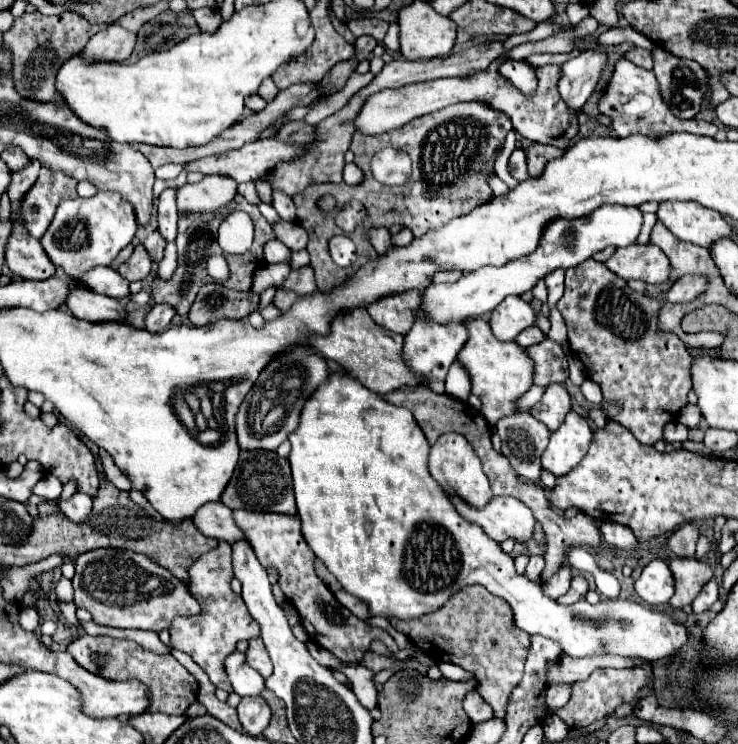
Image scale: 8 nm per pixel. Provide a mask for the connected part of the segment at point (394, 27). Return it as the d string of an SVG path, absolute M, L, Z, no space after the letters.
M390 22L390 30L388 30L386 38L382 40L382 44L388 50L398 50L398 24L396 22Z

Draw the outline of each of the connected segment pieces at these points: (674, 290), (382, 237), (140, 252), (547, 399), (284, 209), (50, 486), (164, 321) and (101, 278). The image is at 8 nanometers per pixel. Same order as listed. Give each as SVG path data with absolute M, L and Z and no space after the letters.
M682 276L666 294L666 301L676 303L681 297L681 303L687 303L698 298L707 288L706 276Z
M374 228L370 232L370 242L374 244L374 248L376 248L378 254L386 254L390 248L394 248L392 236L390 236L390 232L386 228Z
M138 244L134 248L134 254L130 256L130 260L126 264L118 266L120 276L124 276L128 282L144 280L150 274L150 270L152 270L152 262L150 262L150 256L142 244Z
M562 384L546 386L542 400L530 410L530 414L542 424L546 424L550 432L562 424L568 412L570 412L570 394Z
M274 192L272 194L272 206L276 208L276 212L280 214L282 220L288 220L288 222L296 220L296 208L294 208L294 202L290 196L284 196L282 192Z
M44 474L34 486L34 494L40 496L40 498L48 498L50 502L56 502L60 498L60 494L62 494L62 484L60 484L60 480L56 476Z
M154 304L150 308L150 312L144 318L144 328L148 332L162 332L166 330L166 326L170 324L170 320L174 318L174 308L166 306L166 304Z
M98 266L96 270L90 270L90 274L86 274L86 278L78 278L84 286L88 288L94 288L96 292L100 294L106 294L106 296L112 296L112 298L124 298L128 296L130 292L126 290L126 284L124 284L124 278L116 276L118 272L112 270L112 268L106 268L106 266Z

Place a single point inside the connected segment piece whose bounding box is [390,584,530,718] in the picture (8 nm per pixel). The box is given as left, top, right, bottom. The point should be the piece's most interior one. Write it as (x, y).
(476, 630)

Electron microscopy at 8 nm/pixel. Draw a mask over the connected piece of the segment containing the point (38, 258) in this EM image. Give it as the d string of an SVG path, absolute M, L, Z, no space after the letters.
M20 224L14 228L6 244L6 264L24 280L48 280L54 276L54 266L40 240L30 238Z

